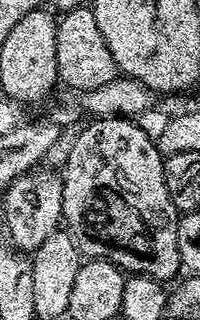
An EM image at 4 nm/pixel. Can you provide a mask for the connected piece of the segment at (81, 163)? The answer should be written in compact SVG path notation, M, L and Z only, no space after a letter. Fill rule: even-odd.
M105 116L92 119L79 132L79 137L67 152L61 179L63 182L62 223L71 234L71 241L84 257L108 260L124 273L148 276L160 282L174 281L180 275L177 254L177 213L171 205L167 183L163 177L164 155L154 139L147 137L145 129L131 118Z

